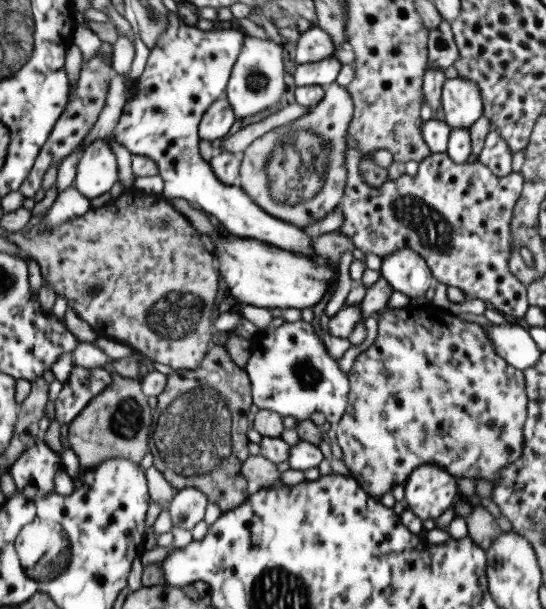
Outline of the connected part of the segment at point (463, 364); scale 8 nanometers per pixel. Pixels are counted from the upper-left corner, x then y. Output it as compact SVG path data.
M422 301L413 302L408 307L400 309L390 309L390 311L383 309L381 316L379 316L379 327L374 342L355 358L347 377L350 381L348 406L344 416L333 424L333 427L336 430L337 441L343 452L344 464L348 466L351 476L360 483L360 486L368 495L380 498L390 494L395 484L404 484L408 475L415 468L426 464L439 466L458 479L461 477L472 478L475 481L484 479L496 484L501 475L501 468L514 462L522 454L523 426L527 417L528 406L523 371L510 366L501 356L498 356L483 326L474 322L462 321L457 317L456 312L436 308L432 304L423 304Z

